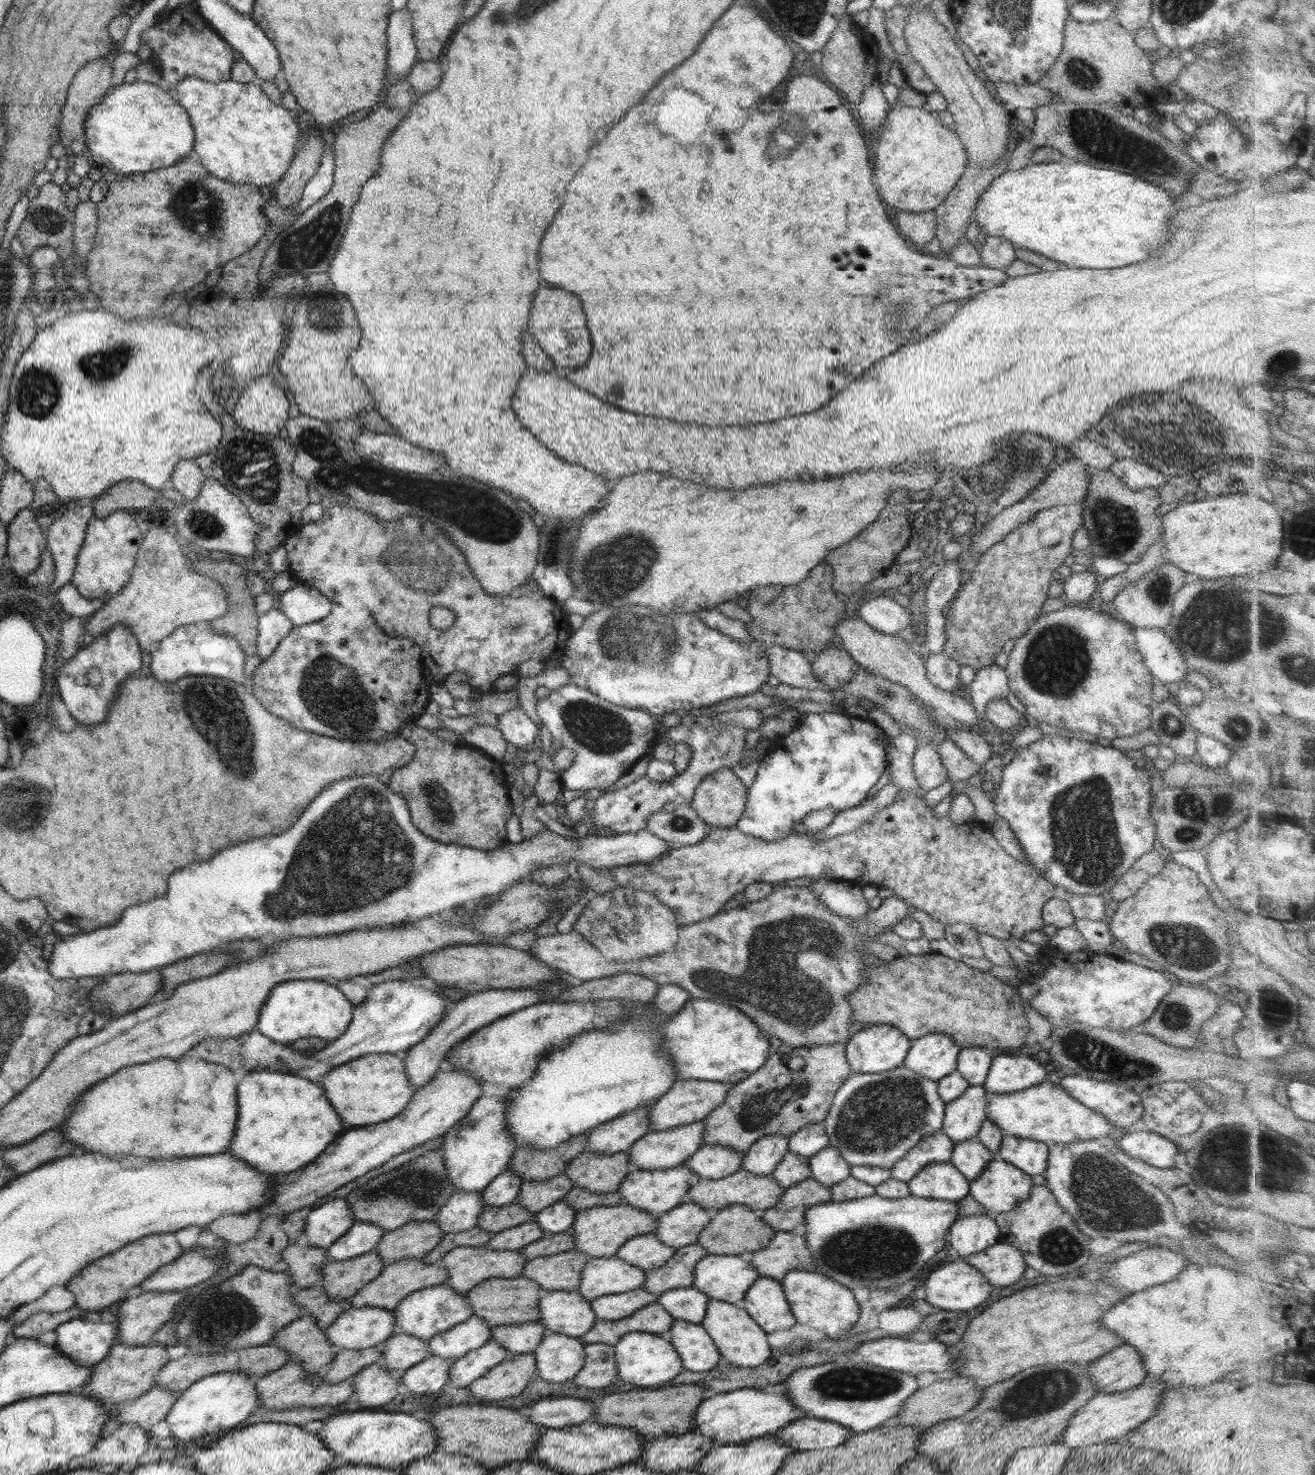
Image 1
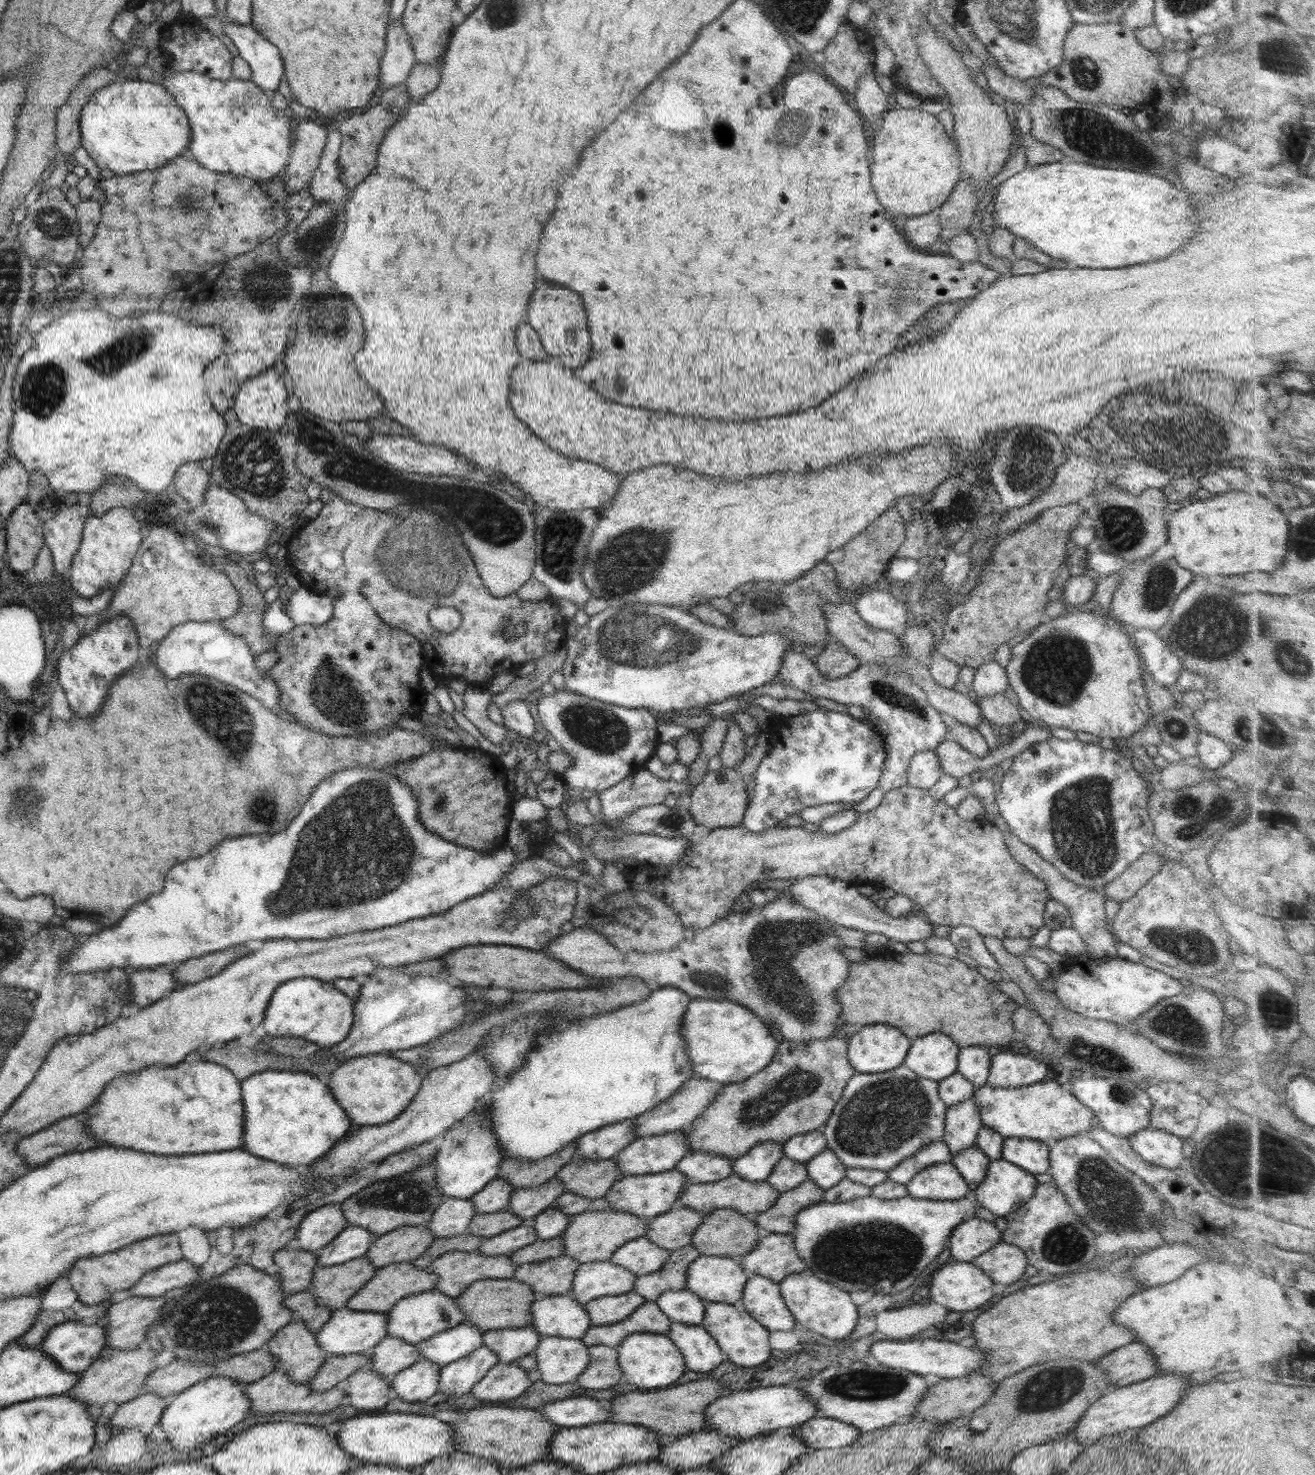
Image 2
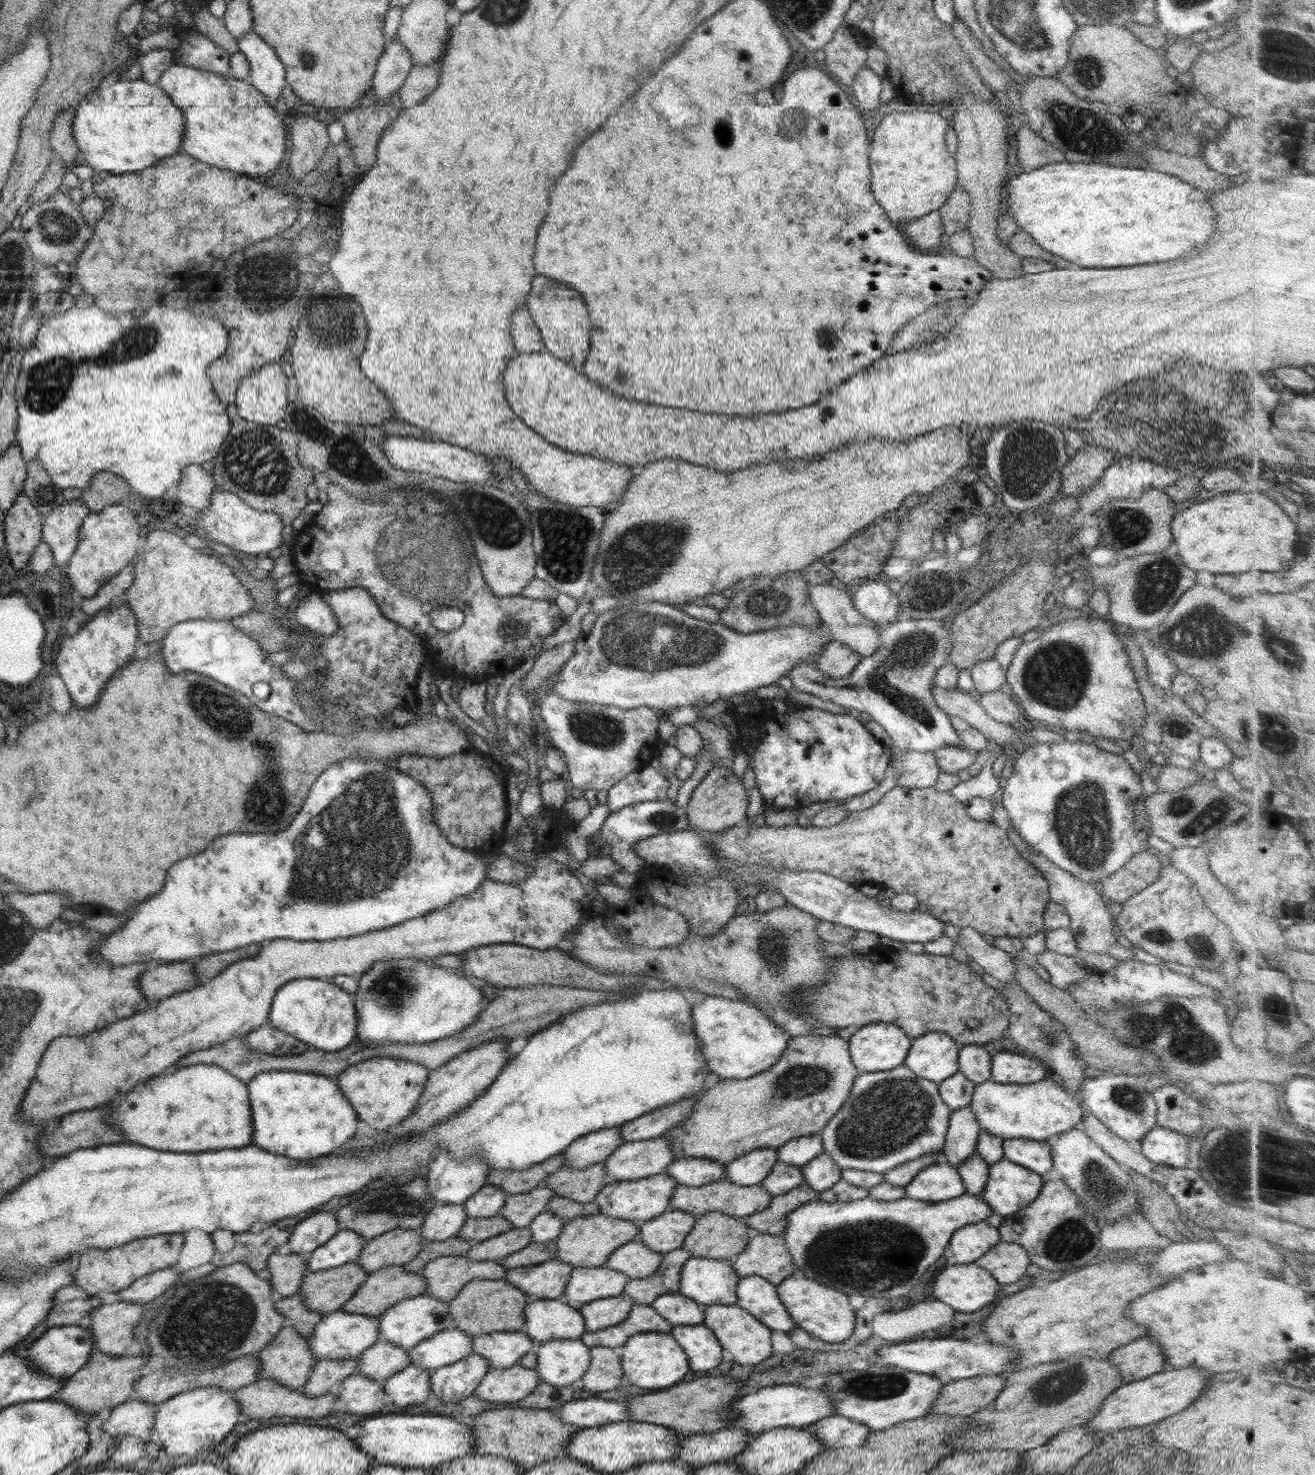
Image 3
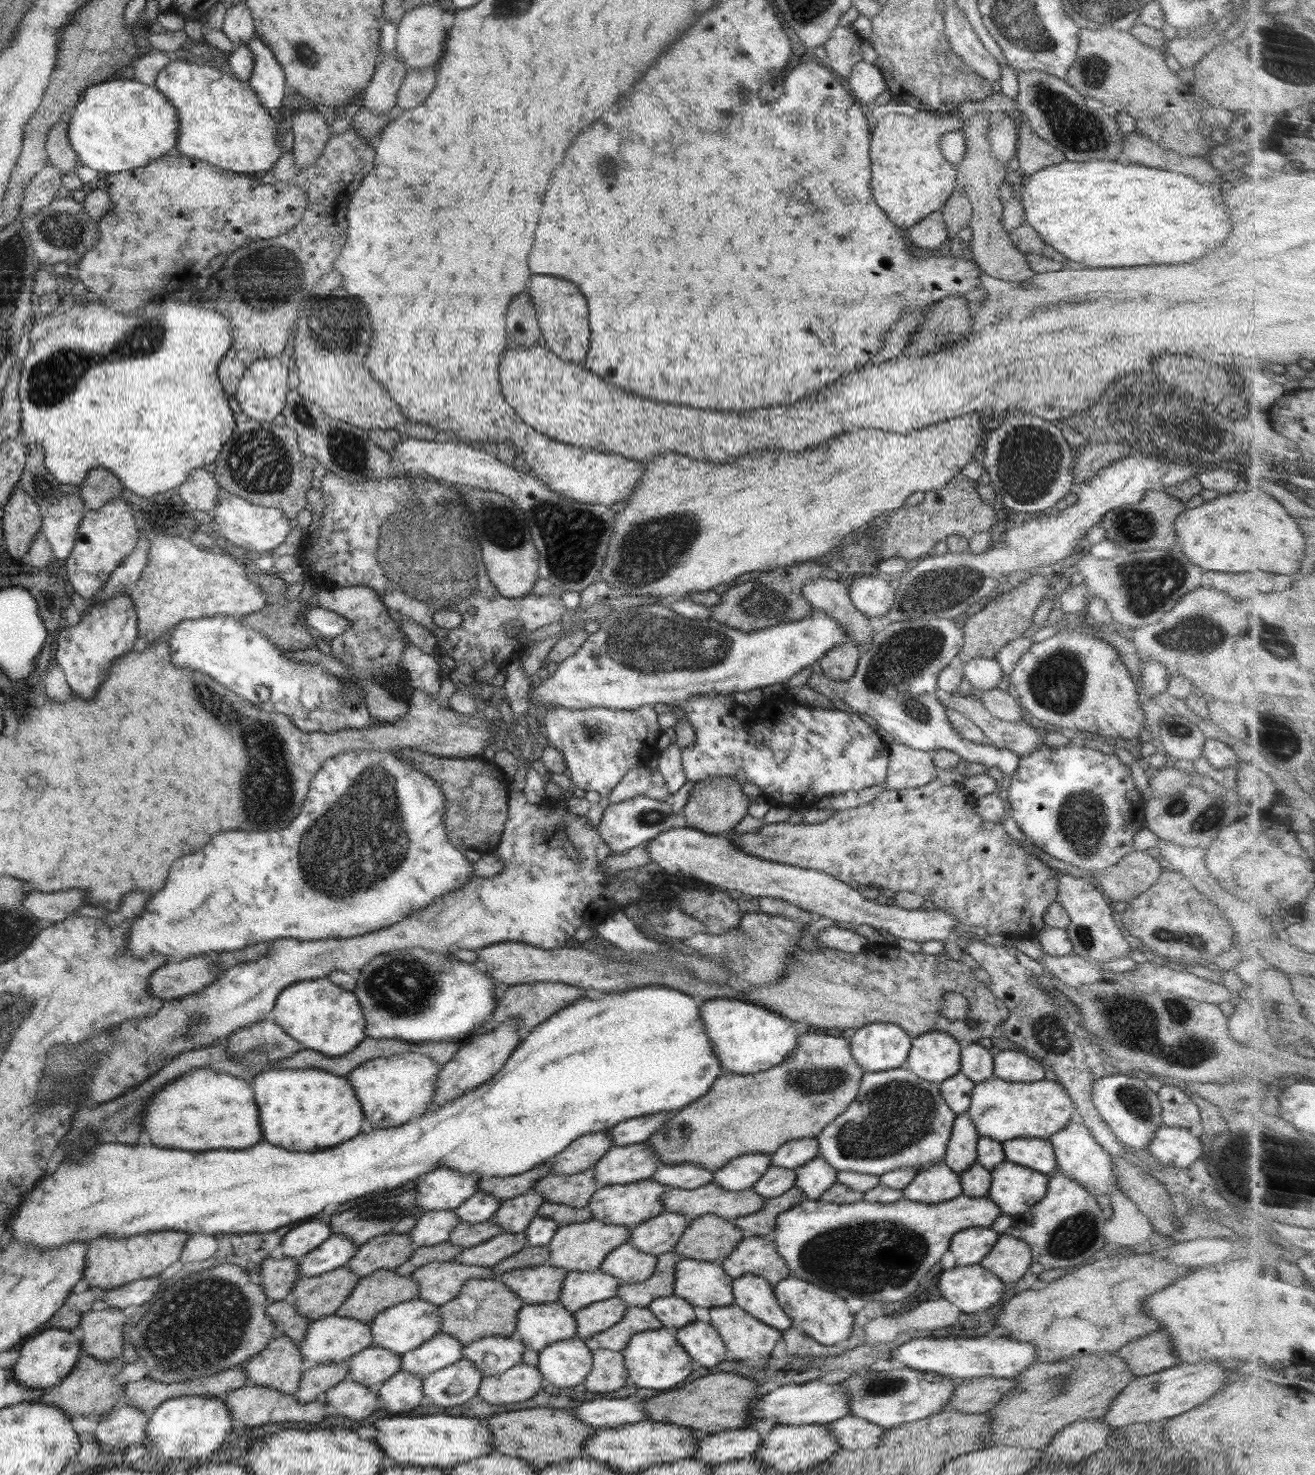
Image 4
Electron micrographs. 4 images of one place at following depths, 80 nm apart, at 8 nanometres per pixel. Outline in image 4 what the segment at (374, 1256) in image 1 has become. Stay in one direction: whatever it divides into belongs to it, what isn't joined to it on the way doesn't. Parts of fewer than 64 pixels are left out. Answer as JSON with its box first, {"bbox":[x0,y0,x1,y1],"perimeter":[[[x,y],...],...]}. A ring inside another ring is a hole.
{"bbox":[290,1267,360,1322],"perimeter":[[[340,1267],[316,1276],[300,1276],[294,1283],[290,1299],[296,1312],[310,1322],[334,1315],[350,1296],[360,1277]]]}

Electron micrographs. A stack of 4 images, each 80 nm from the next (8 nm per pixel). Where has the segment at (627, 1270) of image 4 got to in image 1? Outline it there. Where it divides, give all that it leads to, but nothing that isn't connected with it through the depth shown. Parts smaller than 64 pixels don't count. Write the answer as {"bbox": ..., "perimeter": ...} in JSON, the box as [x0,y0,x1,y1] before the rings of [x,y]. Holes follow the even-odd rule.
{"bbox":[615,1233,675,1272],"perimeter":[[[648,1233],[629,1238],[615,1256],[646,1272],[663,1266],[674,1253],[675,1249],[660,1242],[656,1235]]]}

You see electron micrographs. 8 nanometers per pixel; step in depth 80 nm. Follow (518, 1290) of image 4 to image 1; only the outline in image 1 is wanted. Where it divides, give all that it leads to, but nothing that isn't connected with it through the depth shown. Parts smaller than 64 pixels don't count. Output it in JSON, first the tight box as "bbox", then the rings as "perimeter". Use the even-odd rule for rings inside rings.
{"bbox":[522,1249,589,1291],"perimeter":[[[576,1249],[536,1257],[524,1265],[522,1276],[537,1282],[547,1291],[578,1289],[582,1271],[589,1259],[586,1253]]]}

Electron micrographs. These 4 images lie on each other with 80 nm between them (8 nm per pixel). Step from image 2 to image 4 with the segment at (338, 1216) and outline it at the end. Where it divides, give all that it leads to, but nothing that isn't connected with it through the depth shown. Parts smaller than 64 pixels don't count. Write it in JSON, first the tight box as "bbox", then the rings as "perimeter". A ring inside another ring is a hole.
{"bbox":[281,1218,332,1263],"perimeter":[[[312,1218],[302,1221],[284,1235],[281,1242],[284,1256],[298,1263],[307,1253],[320,1246],[332,1233],[331,1226],[324,1224],[320,1219]]]}

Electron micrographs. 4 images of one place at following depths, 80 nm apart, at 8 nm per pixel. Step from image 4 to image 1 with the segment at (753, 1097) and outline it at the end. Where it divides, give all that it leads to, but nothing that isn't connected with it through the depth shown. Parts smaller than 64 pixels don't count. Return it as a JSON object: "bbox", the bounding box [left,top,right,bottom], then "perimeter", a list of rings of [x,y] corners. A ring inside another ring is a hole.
{"bbox":[702,1043,853,1153],"perimeter":[[[843,1043],[810,1047],[791,1047],[782,1044],[767,1057],[766,1062],[755,1073],[733,1085],[725,1101],[702,1120],[705,1124],[703,1144],[730,1147],[732,1150],[745,1153],[760,1137],[769,1134],[789,1137],[803,1126],[822,1123],[828,1116],[836,1091],[853,1073],[846,1060]]]}

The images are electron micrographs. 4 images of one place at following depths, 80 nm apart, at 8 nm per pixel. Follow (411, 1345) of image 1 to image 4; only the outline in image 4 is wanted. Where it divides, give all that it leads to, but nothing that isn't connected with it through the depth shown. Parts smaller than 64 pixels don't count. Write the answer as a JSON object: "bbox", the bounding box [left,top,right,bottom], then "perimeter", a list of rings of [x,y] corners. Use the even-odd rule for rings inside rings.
{"bbox":[348,1346,401,1392],"perimeter":[[[371,1346],[348,1360],[348,1378],[378,1392],[396,1372],[401,1370],[401,1355],[386,1348]]]}

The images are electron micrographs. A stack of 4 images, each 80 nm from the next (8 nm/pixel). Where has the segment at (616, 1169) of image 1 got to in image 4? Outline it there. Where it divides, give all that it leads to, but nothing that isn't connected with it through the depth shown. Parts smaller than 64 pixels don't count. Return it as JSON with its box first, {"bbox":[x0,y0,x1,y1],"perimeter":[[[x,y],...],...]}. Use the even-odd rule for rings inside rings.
{"bbox":[533,1169,599,1208],"perimeter":[[[593,1169],[576,1174],[547,1174],[534,1186],[533,1190],[545,1198],[545,1202],[567,1204],[574,1208],[584,1208],[589,1204],[589,1198],[599,1187],[595,1181]]]}

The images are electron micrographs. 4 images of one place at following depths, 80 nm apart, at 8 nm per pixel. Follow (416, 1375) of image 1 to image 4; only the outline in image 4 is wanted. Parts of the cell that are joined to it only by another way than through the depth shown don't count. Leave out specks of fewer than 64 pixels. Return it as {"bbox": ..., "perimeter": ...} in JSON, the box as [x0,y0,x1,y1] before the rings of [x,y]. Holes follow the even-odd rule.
{"bbox":[378,1371,425,1412],"perimeter":[[[400,1371],[384,1382],[378,1394],[380,1402],[390,1412],[406,1412],[408,1408],[416,1408],[425,1397],[422,1379]]]}

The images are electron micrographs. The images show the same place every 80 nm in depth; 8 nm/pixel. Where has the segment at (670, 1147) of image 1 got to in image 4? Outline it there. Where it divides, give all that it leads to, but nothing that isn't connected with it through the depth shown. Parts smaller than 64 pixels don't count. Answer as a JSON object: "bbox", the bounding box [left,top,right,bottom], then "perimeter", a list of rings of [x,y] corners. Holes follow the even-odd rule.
{"bbox":[594,1143,661,1186],"perimeter":[[[646,1143],[612,1146],[594,1165],[599,1186],[628,1184],[650,1179],[659,1169],[661,1160]]]}

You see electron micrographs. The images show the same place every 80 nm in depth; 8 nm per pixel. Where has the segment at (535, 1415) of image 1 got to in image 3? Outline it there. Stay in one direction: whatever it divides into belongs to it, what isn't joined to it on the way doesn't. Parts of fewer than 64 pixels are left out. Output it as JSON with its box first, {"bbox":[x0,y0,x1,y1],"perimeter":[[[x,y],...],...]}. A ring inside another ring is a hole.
{"bbox":[556,1398,630,1429],"perimeter":[[[602,1398],[574,1400],[562,1404],[556,1409],[556,1413],[562,1422],[582,1429],[630,1420],[625,1400],[624,1402],[602,1400]]]}

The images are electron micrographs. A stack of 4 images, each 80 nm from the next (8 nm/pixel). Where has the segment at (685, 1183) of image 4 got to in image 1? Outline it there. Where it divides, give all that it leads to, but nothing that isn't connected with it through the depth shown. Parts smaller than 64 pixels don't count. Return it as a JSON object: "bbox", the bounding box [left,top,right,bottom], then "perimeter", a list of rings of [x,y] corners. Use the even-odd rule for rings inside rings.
{"bbox":[682,1144,743,1180],"perimeter":[[[702,1144],[682,1165],[690,1167],[696,1177],[716,1180],[738,1172],[743,1163],[743,1155],[730,1147]]]}

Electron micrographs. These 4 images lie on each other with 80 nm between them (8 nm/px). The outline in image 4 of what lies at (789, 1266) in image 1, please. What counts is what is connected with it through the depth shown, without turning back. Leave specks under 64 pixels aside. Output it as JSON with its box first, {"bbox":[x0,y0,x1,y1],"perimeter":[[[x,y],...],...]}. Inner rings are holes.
{"bbox":[721,1235,791,1287],"perimeter":[[[745,1235],[736,1245],[732,1254],[725,1258],[725,1261],[721,1266],[726,1271],[726,1274],[733,1279],[740,1278],[744,1274],[755,1274],[756,1276],[765,1278],[774,1287],[781,1280],[791,1276],[791,1270],[788,1268],[786,1261],[776,1250],[776,1245],[771,1237]]]}

